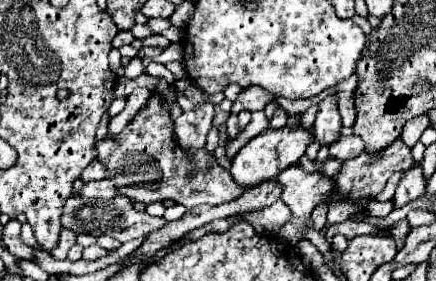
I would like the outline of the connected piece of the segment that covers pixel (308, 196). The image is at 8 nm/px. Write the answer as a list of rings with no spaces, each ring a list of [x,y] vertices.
[[[293,164],[291,168],[287,168],[285,172],[281,172],[279,176],[279,182],[283,184],[283,194],[281,194],[281,200],[285,202],[285,206],[291,210],[291,220],[279,228],[277,236],[281,240],[287,240],[289,244],[299,244],[301,240],[309,240],[311,244],[317,246],[317,250],[323,254],[325,258],[325,264],[331,264],[333,262],[333,246],[331,242],[327,242],[325,238],[325,232],[323,230],[315,230],[313,224],[311,224],[311,212],[317,204],[321,202],[329,202],[333,200],[333,182],[329,176],[325,174],[307,174],[303,168],[299,168],[297,164]]]

